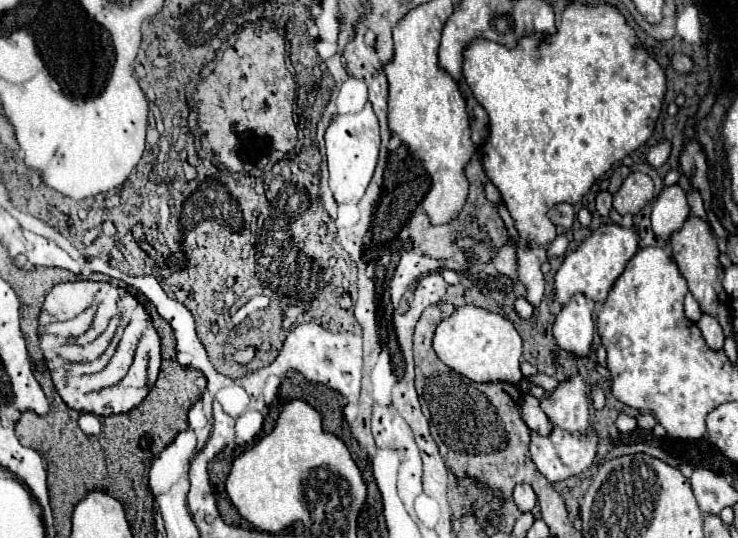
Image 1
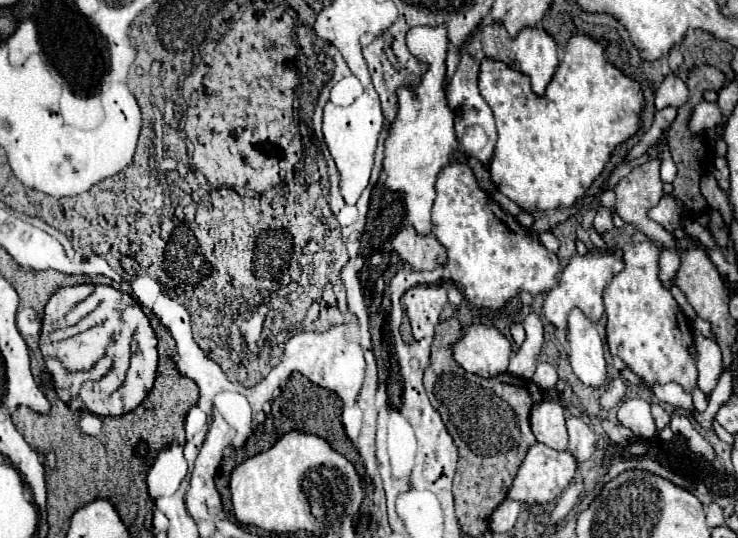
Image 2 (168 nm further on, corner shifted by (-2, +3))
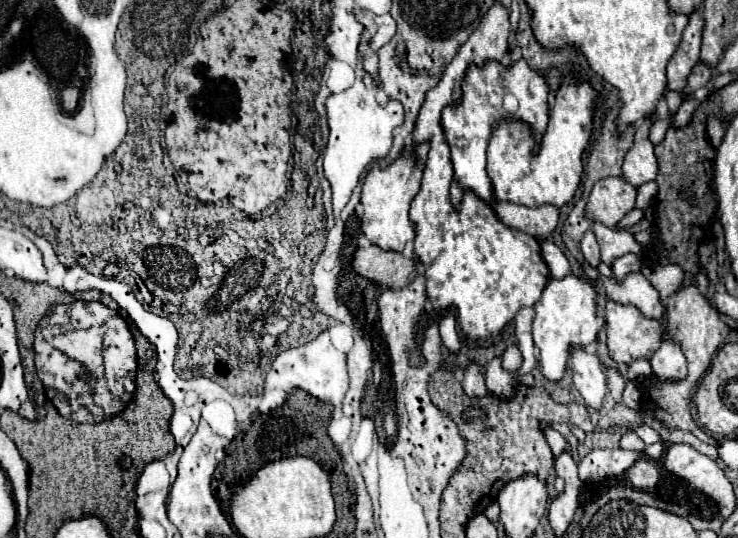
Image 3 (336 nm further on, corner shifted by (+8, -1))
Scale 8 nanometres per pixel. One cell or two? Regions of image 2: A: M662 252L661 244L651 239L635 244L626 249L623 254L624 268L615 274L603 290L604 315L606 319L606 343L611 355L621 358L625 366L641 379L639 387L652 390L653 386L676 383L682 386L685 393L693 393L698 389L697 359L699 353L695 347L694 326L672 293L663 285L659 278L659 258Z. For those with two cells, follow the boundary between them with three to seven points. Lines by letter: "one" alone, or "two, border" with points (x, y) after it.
A: one

